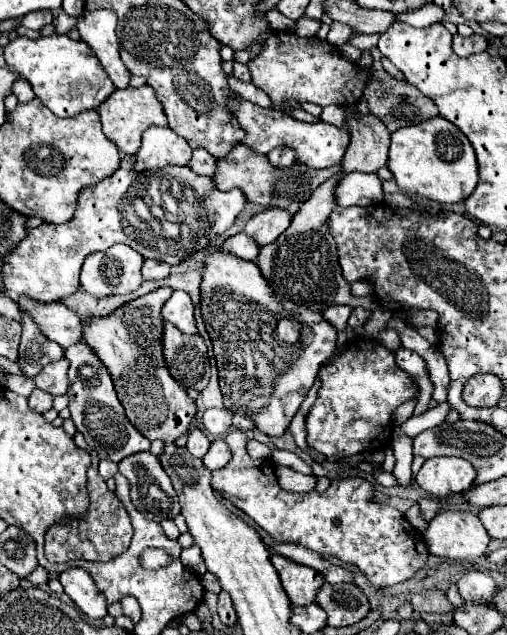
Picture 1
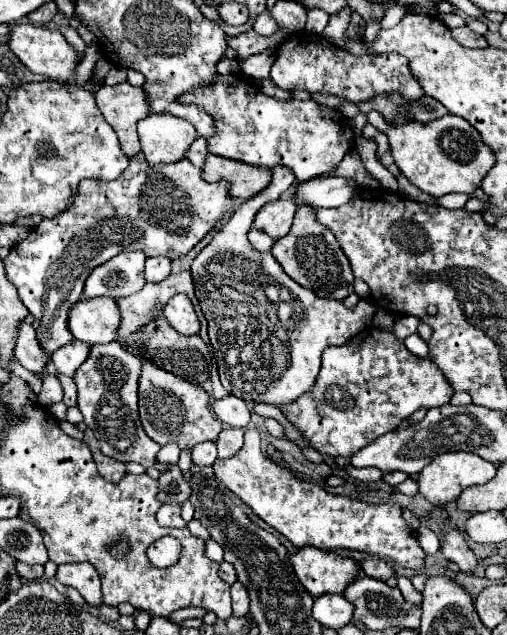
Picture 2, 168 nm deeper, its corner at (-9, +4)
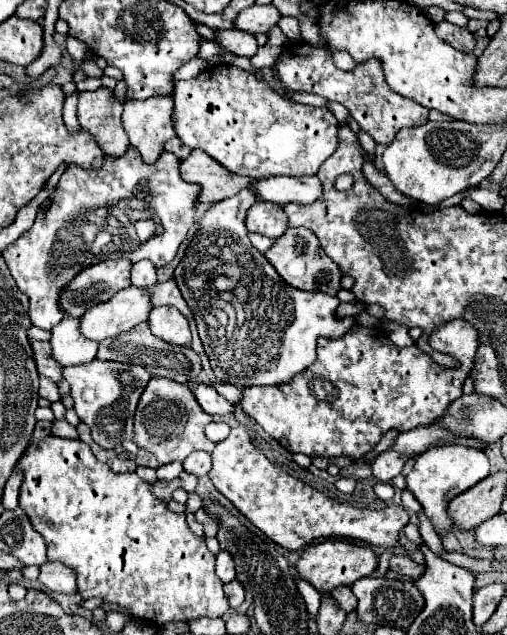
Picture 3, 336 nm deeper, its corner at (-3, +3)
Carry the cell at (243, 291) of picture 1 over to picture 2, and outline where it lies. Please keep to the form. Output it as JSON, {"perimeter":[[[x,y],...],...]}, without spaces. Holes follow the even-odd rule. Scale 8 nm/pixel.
{"perimeter":[[[278,165],[272,171],[272,183],[268,185],[268,189],[240,205],[234,211],[232,219],[198,253],[190,267],[196,285],[196,297],[200,301],[204,317],[208,319],[208,335],[214,347],[214,357],[218,361],[220,381],[234,397],[244,399],[248,405],[268,403],[274,407],[282,407],[308,393],[308,389],[312,389],[312,383],[316,383],[322,351],[326,347],[344,345],[350,337],[354,337],[370,325],[376,311],[376,307],[368,299],[360,299],[360,303],[354,309],[346,309],[342,301],[322,299],[314,295],[312,291],[292,281],[284,273],[280,263],[272,257],[272,253],[258,253],[248,243],[246,233],[252,229],[254,217],[260,211],[260,207],[270,201],[276,201],[294,181],[296,177],[292,177],[292,171]]]}

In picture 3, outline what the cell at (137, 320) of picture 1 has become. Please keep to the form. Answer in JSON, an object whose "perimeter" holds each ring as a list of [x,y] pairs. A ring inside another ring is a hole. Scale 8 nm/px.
{"perimeter":[[[154,378],[148,382],[144,394],[140,396],[136,416],[134,416],[134,444],[142,450],[152,452],[158,458],[158,464],[184,462],[184,458],[196,450],[212,452],[216,448],[204,434],[206,424],[212,422],[212,416],[206,414],[196,402],[192,390],[186,384],[170,382],[166,378]]]}

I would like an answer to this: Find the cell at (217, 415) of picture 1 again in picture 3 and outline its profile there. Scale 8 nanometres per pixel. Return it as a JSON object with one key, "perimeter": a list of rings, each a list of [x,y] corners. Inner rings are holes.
{"perimeter":[[[198,384],[194,390],[194,398],[198,400],[198,404],[202,406],[204,412],[208,414],[228,414],[228,412],[234,412],[234,406],[224,398],[220,396],[212,386],[206,386],[206,384]]]}

